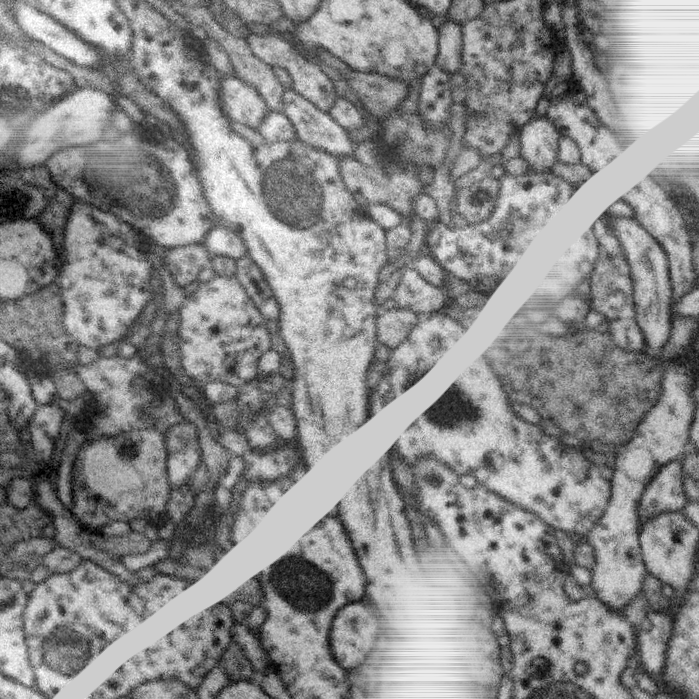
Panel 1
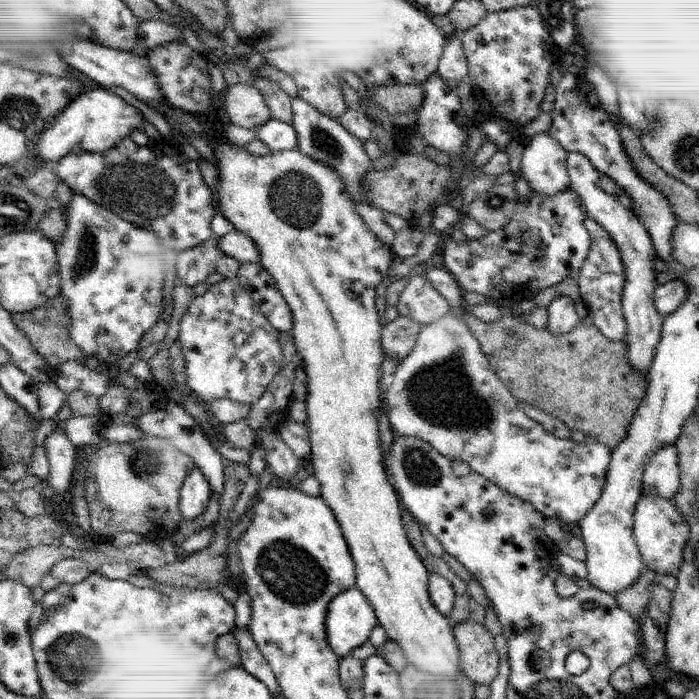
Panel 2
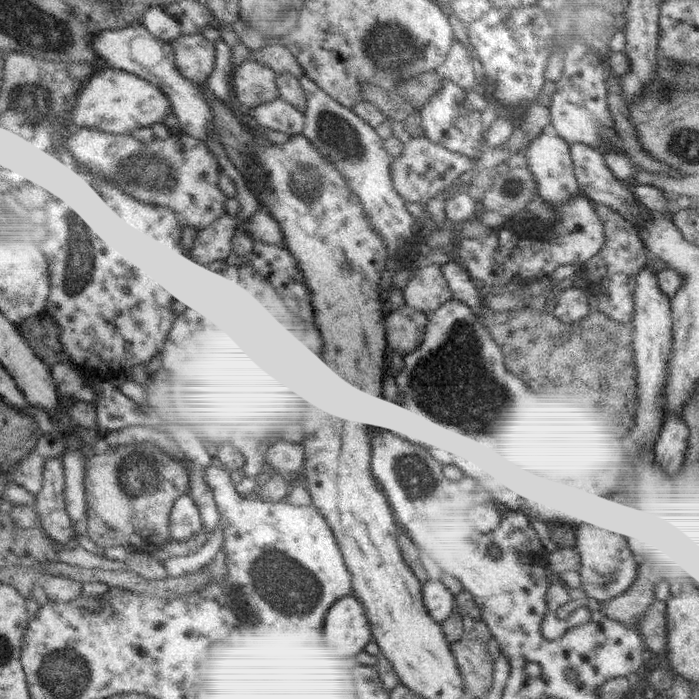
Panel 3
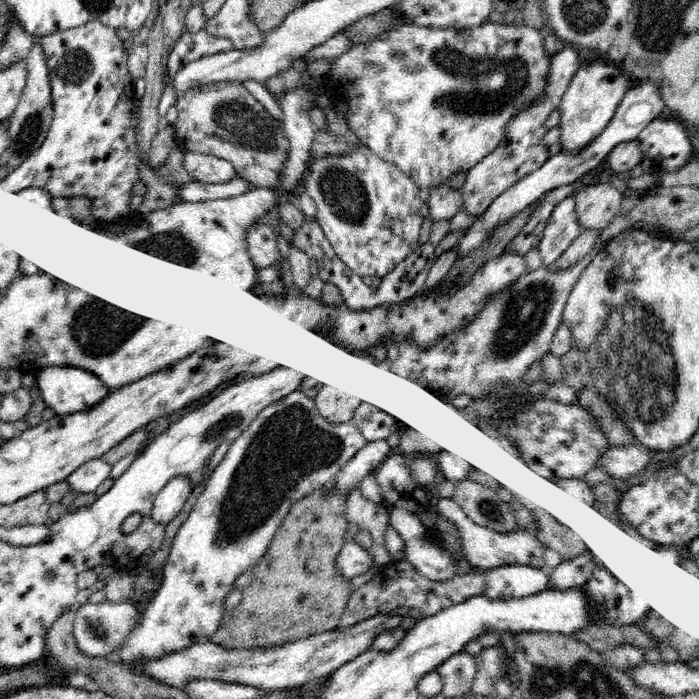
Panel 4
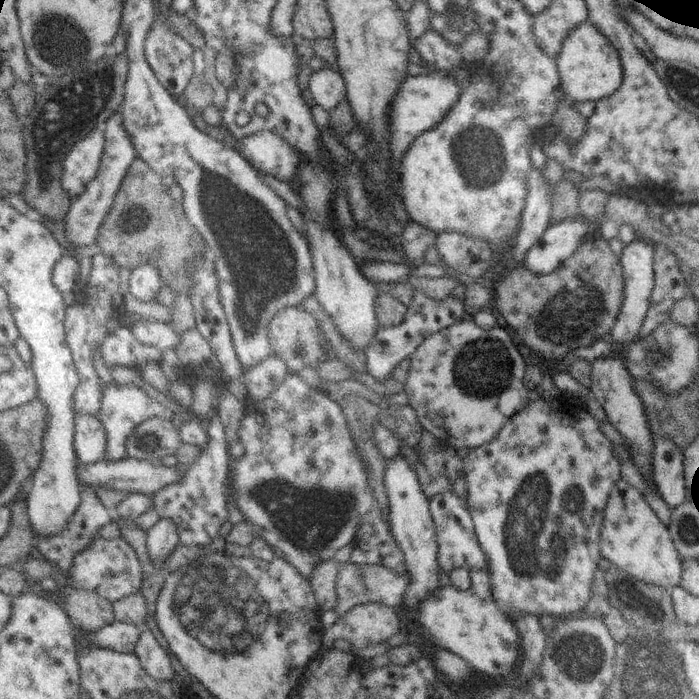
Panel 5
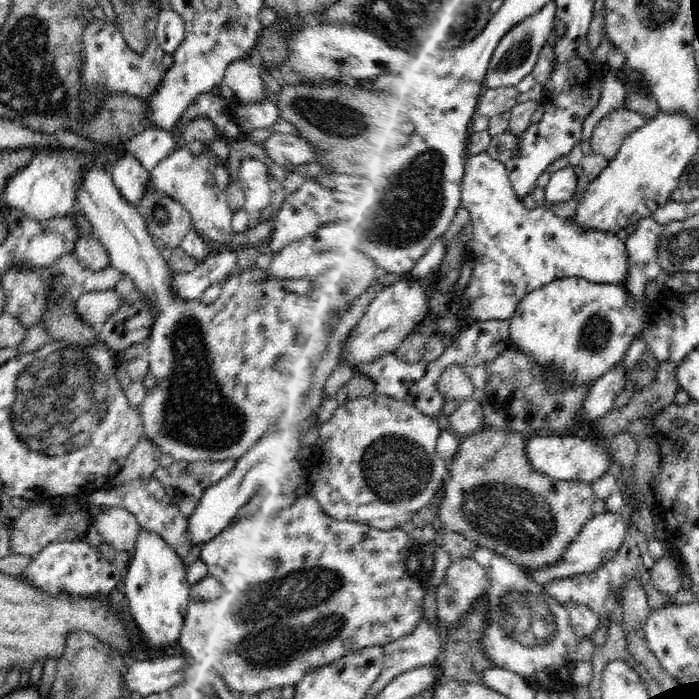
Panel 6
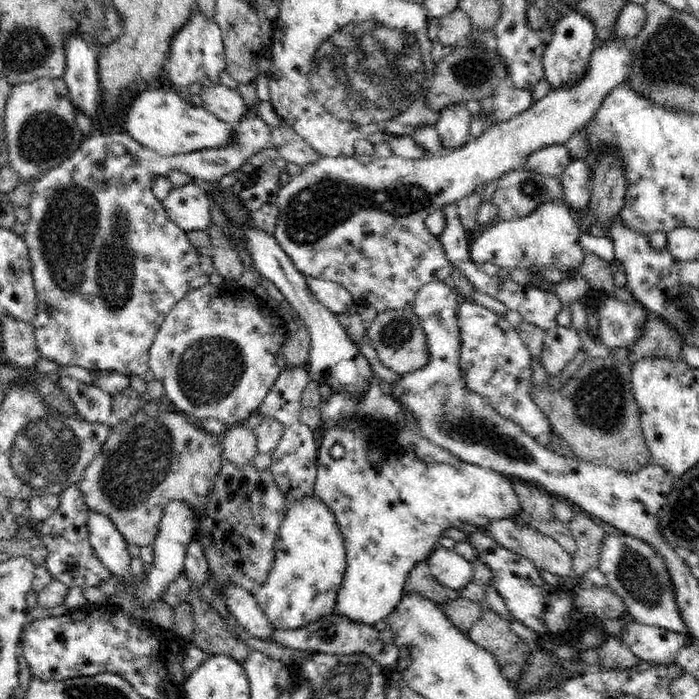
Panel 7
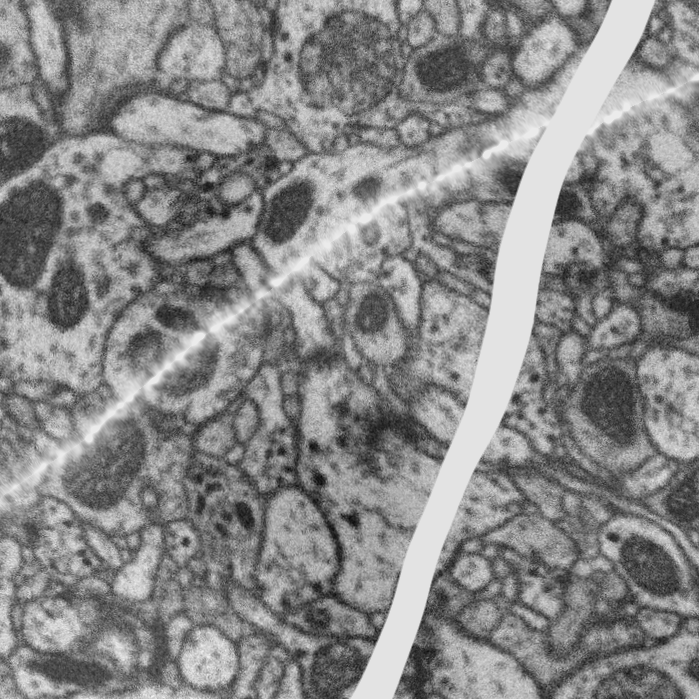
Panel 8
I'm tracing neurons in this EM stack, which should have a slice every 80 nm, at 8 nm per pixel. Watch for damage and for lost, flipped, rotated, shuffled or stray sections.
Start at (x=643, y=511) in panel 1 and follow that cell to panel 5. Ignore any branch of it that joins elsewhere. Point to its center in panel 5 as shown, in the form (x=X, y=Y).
(x=80, y=165)

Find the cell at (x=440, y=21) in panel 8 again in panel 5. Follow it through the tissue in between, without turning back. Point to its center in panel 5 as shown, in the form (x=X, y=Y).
(x=87, y=608)

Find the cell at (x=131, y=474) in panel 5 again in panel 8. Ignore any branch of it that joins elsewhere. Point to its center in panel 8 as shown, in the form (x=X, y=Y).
(x=315, y=218)

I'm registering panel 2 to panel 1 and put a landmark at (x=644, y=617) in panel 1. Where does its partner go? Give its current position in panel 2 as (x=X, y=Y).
(x=640, y=613)

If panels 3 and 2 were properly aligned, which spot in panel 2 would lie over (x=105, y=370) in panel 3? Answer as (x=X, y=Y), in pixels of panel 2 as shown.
(x=112, y=359)

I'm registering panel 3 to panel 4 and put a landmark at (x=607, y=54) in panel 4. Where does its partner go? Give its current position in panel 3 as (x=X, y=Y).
(x=80, y=87)

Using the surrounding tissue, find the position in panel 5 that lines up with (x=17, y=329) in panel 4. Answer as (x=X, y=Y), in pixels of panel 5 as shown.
(x=514, y=72)

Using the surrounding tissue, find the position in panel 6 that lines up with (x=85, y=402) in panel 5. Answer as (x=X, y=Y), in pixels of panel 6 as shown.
(x=155, y=142)

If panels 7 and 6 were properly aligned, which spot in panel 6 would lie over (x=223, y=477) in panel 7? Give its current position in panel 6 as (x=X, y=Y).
(x=500, y=425)

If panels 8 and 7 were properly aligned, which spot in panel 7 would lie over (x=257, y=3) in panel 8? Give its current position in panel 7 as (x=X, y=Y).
(x=258, y=10)

